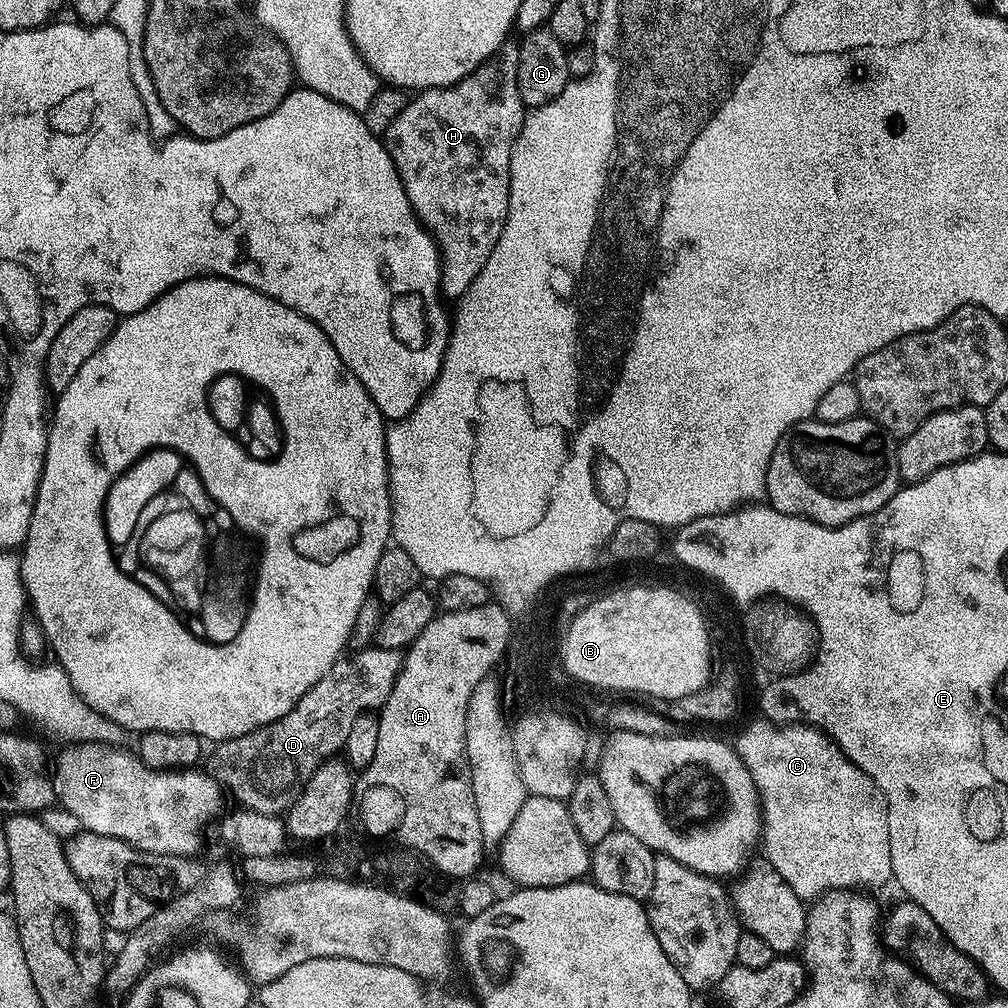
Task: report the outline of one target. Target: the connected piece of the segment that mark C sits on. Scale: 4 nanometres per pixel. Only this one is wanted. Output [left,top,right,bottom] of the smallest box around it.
[734,718,892,902]

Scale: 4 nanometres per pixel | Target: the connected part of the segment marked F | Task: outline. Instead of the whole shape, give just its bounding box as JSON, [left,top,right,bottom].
[52,746,222,856]

